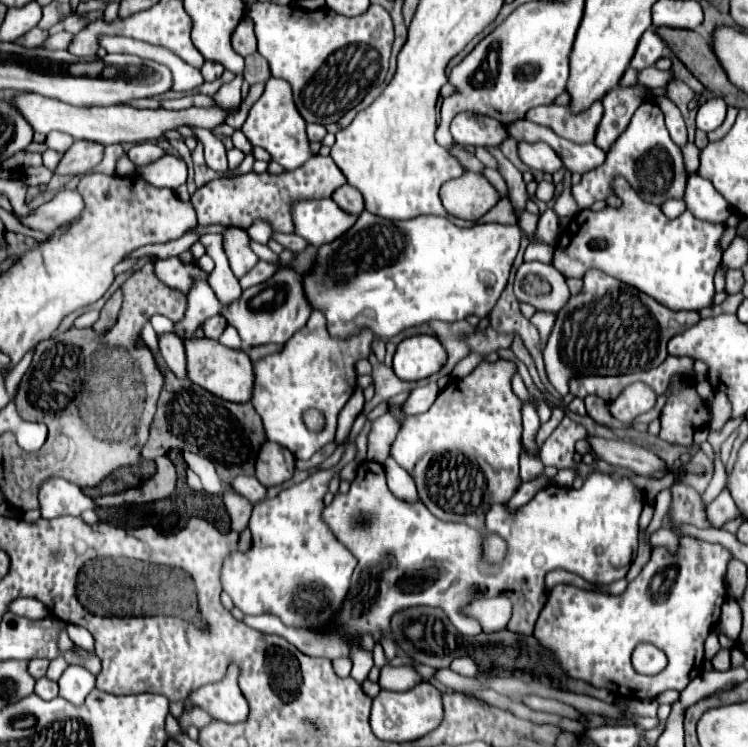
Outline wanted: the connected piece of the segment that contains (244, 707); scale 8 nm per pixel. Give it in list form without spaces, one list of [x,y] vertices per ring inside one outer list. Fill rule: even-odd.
[[[230,665],[222,681],[194,689],[188,697],[218,721],[242,723],[248,717],[248,703],[236,685],[236,679],[238,667]]]

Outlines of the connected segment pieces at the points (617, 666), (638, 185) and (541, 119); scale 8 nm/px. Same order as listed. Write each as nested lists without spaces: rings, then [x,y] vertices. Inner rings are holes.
[[[680,537],[676,553],[670,553],[664,547],[654,547],[650,561],[642,567],[640,575],[630,581],[626,591],[618,597],[584,591],[574,585],[556,585],[540,611],[534,635],[538,635],[540,643],[552,649],[558,659],[562,659],[568,675],[594,687],[608,687],[614,695],[628,699],[656,699],[668,689],[682,691],[690,683],[692,667],[704,655],[704,641],[708,631],[720,619],[720,605],[726,599],[726,571],[730,559],[732,553],[720,543]],[[642,641],[654,643],[668,655],[668,667],[658,675],[640,675],[630,665],[630,655]]]
[[[644,99],[642,105],[636,109],[626,131],[614,141],[614,145],[606,153],[606,161],[596,169],[586,171],[578,185],[572,185],[572,195],[578,201],[578,205],[586,209],[594,201],[602,201],[610,197],[612,195],[610,181],[616,175],[626,177],[626,181],[632,185],[634,191],[640,193],[642,199],[656,205],[662,205],[666,199],[672,197],[680,199],[684,195],[686,173],[682,165],[680,147],[670,139],[668,129],[664,125],[664,113],[652,99]]]
[[[594,101],[586,111],[574,113],[570,105],[546,105],[534,107],[526,115],[528,121],[550,127],[560,137],[574,143],[588,143],[596,135],[596,127],[602,119],[602,103]]]

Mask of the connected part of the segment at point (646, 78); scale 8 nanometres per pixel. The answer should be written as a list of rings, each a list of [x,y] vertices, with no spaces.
[[[646,67],[640,71],[638,75],[638,83],[644,85],[644,87],[650,87],[650,89],[656,89],[656,87],[664,87],[670,79],[674,79],[674,71],[668,69],[668,71],[660,71],[656,67]]]

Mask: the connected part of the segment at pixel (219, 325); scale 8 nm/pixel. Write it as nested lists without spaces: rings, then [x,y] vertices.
[[[214,315],[214,317],[210,317],[210,319],[204,321],[204,335],[208,339],[218,339],[222,335],[222,331],[224,331],[226,325],[228,323],[226,323],[226,319],[222,315]]]

